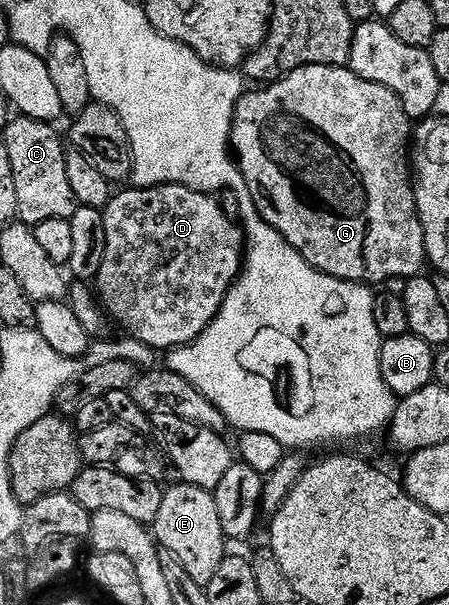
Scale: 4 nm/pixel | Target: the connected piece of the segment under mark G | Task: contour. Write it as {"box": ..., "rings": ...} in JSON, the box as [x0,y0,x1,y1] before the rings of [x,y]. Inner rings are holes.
{"box":[230,65,427,287],"rings":[[[305,65],[296,71],[287,73],[278,80],[269,82],[265,87],[243,93],[234,112],[234,122],[230,128],[230,148],[236,158],[238,169],[244,175],[246,189],[256,203],[258,213],[313,269],[332,275],[336,279],[356,281],[359,285],[378,287],[381,281],[398,281],[419,276],[422,265],[427,264],[424,231],[414,198],[412,180],[412,119],[404,111],[400,99],[388,87],[360,79],[349,67],[340,65]]]}

